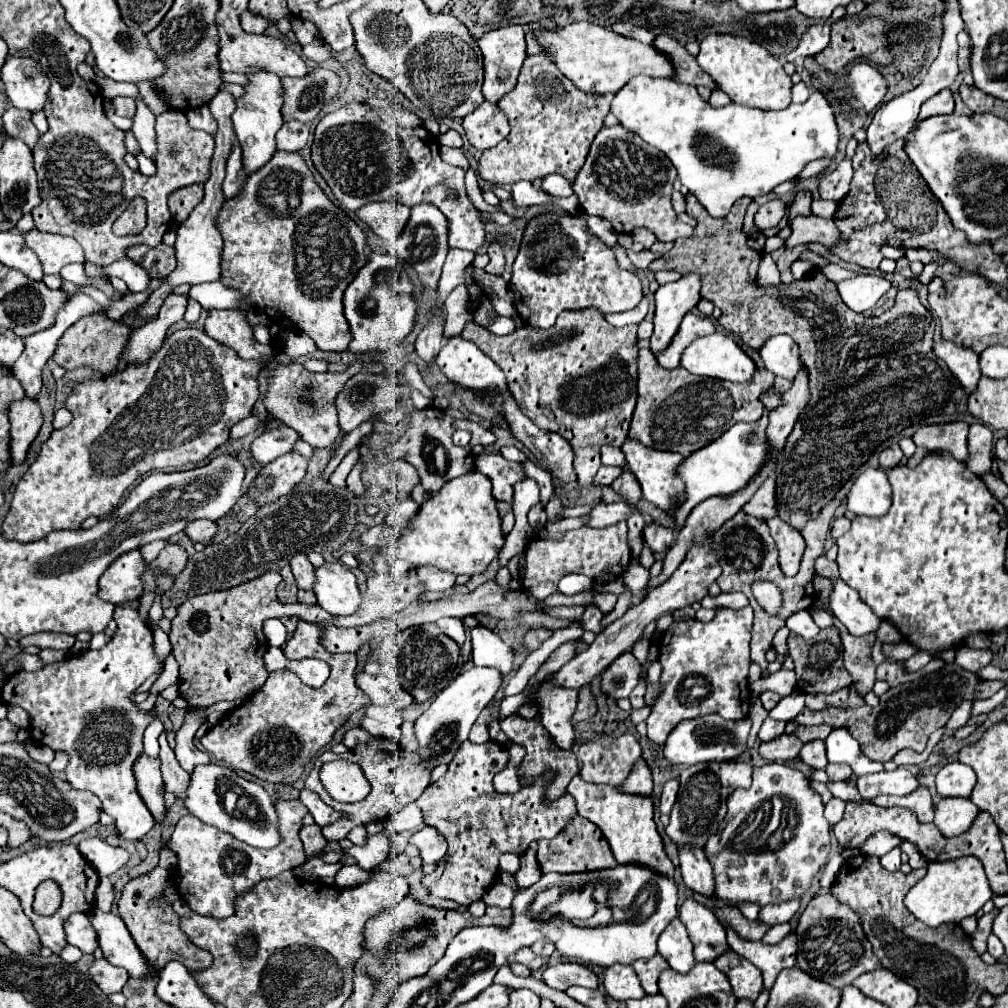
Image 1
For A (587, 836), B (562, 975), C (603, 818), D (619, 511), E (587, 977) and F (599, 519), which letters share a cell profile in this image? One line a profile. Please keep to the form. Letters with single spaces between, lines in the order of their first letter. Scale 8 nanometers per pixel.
A
B E
C
D F

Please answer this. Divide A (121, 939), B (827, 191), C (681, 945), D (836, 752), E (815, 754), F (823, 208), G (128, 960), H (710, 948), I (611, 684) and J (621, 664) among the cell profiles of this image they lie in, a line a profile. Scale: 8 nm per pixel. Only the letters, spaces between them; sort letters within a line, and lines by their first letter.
A G
B
C
D
E
F
H
I J

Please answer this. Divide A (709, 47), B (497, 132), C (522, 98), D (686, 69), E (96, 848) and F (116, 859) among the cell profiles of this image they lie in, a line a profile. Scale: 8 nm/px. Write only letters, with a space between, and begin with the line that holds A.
A
B
C
D
E F

